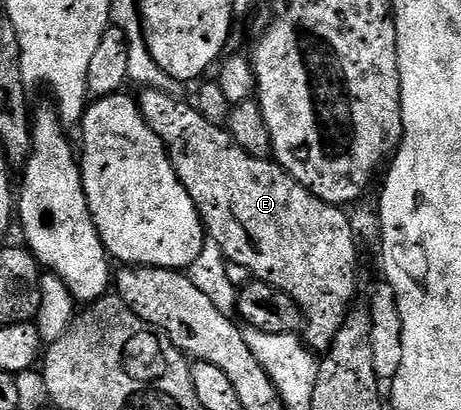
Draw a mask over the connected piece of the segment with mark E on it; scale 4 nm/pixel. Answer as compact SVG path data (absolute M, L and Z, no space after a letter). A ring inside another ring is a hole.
M143 88L140 93L138 93L137 99L141 114L145 118L145 122L149 122L149 130L153 130L153 134L157 134L157 138L161 138L161 142L166 146L167 152L175 164L177 178L185 186L189 198L193 198L193 202L199 211L199 217L203 219L206 235L213 242L217 242L217 246L221 246L224 256L234 267L236 264L237 267L252 272L255 275L252 277L256 281L268 284L285 294L289 294L289 298L293 298L299 303L305 321L305 343L307 347L316 354L326 353L327 348L333 342L333 338L337 338L337 332L343 328L343 324L347 321L347 313L353 307L351 299L355 296L355 263L359 260L359 248L355 245L355 232L351 229L351 220L343 213L346 211L342 207L326 204L321 198L314 196L309 189L298 184L284 168L280 168L278 164L270 159L259 160L253 154L241 150L241 146L237 146L237 142L233 142L233 138L227 132L226 127L201 118L201 114L196 110L194 103L187 101L186 104L183 100L174 100L174 95L171 92L162 92L160 88Z

